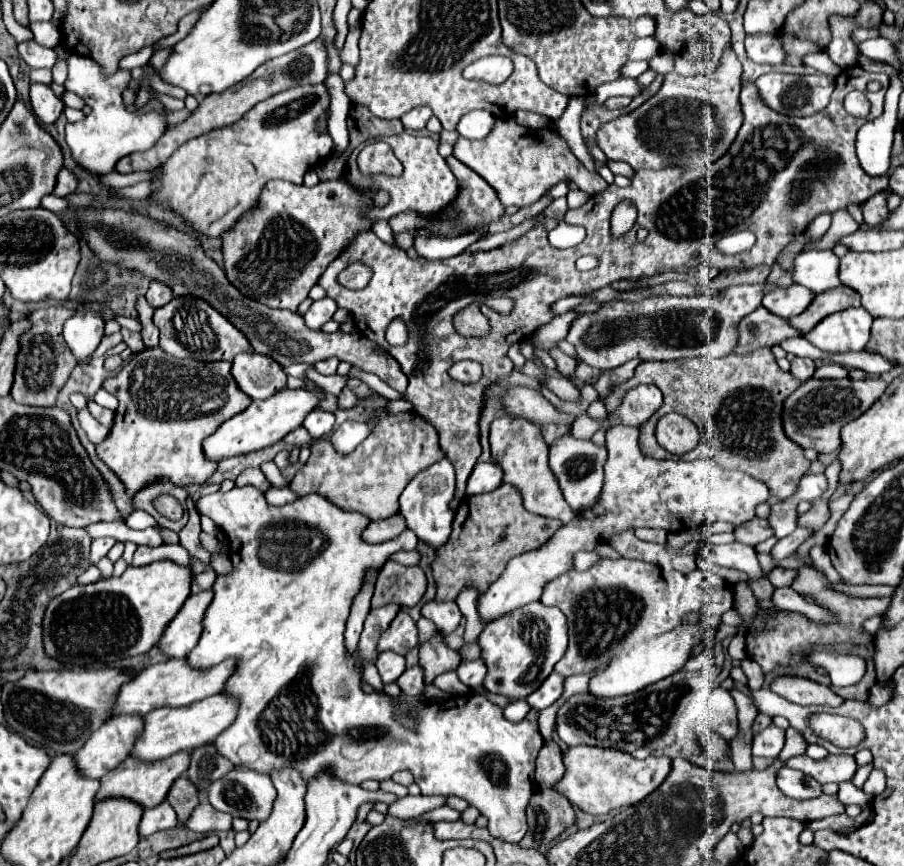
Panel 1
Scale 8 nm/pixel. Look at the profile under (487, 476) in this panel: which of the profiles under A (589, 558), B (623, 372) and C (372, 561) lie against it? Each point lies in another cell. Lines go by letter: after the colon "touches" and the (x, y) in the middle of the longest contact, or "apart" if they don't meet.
A: apart
B: apart
C: apart

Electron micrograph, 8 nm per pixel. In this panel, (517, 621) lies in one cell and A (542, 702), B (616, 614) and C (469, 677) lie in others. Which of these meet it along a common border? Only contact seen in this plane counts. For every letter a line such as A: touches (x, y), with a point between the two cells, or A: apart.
A: touches (541, 685)
B: touches (567, 629)
C: touches (486, 671)

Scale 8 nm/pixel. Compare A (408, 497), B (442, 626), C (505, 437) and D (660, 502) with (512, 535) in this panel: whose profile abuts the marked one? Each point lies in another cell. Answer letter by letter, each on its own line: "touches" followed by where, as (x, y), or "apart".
A: touches (450, 532)
B: touches (444, 601)
C: touches (526, 509)
D: touches (519, 555)

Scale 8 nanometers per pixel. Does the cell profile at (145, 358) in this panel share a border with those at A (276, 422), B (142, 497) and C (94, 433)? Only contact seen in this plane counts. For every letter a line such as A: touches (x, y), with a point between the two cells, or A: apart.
A: touches (217, 429)
B: touches (160, 479)
C: touches (105, 437)

